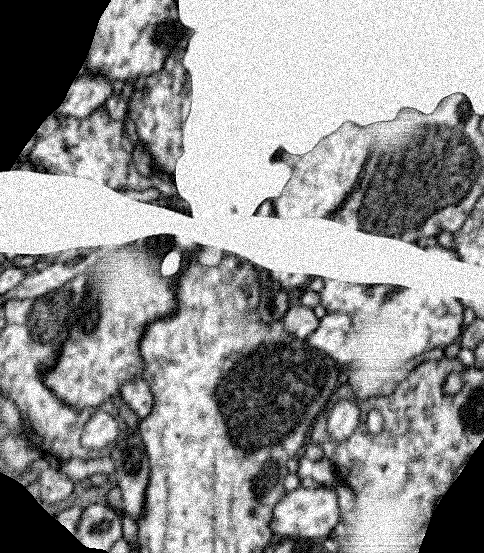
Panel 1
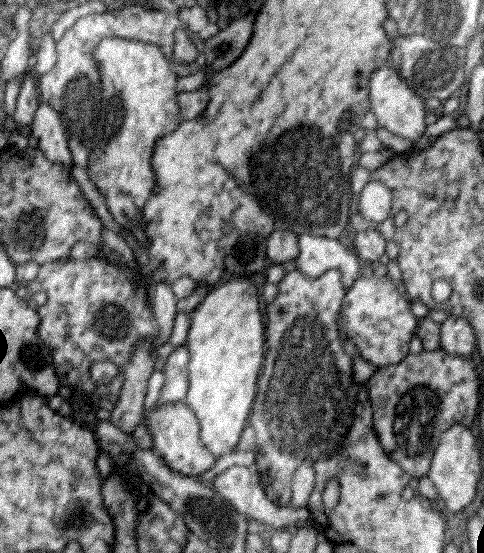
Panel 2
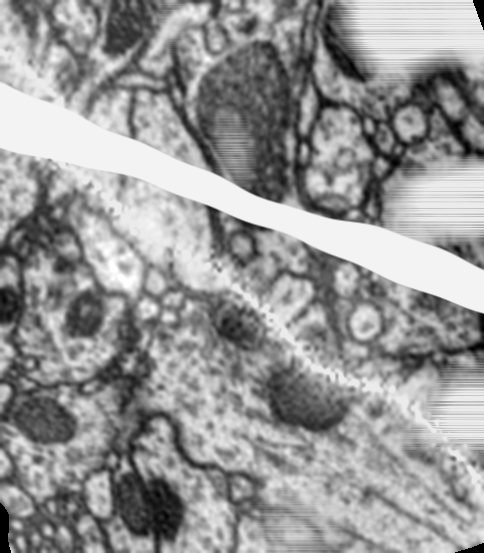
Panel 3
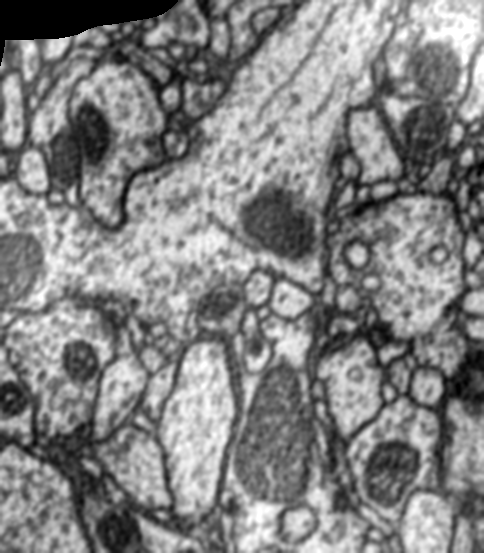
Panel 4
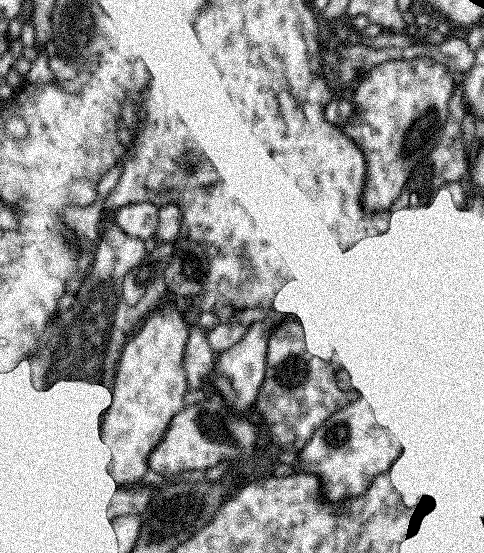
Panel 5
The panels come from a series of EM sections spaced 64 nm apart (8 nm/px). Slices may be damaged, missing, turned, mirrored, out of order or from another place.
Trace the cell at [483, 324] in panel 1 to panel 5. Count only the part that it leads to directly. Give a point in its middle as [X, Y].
[10, 247]

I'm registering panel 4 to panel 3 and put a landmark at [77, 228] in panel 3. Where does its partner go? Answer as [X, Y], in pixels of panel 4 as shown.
[93, 436]

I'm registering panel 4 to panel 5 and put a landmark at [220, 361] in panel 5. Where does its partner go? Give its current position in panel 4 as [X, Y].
[143, 377]

